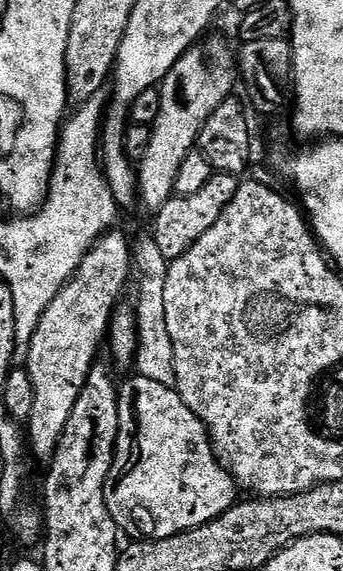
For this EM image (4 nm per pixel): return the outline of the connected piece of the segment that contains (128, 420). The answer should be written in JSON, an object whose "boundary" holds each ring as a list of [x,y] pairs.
{"boundary":[[[134,374],[117,393],[119,405],[119,433],[117,449],[113,452],[111,473],[105,482],[107,509],[115,521],[118,532],[125,531],[133,541],[152,541],[175,537],[184,531],[207,525],[219,517],[239,499],[236,479],[229,474],[225,464],[218,459],[209,441],[209,430],[200,418],[183,401],[173,387],[159,385],[151,377]]]}

